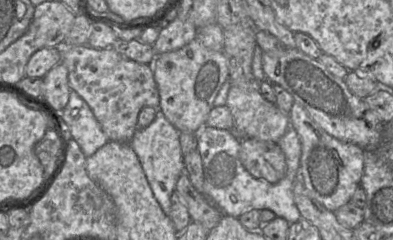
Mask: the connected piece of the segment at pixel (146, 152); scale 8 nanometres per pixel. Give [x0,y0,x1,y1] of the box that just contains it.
[129,109,186,217]

